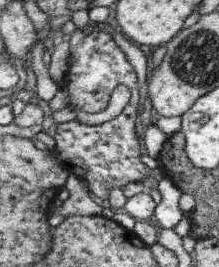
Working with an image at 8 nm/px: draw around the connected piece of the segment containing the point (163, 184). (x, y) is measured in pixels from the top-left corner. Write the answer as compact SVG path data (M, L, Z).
M164 177L157 184L161 201L154 209L155 219L163 229L173 229L182 220L183 214L179 208L179 198L182 192L171 183L172 181Z

